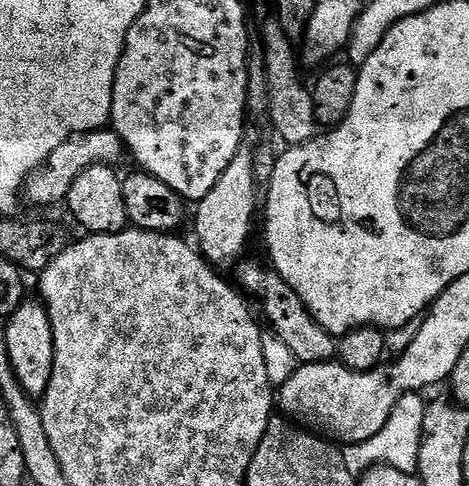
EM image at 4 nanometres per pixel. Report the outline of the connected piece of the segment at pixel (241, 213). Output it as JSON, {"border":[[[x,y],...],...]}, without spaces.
{"border":[[[247,147],[240,148],[239,153],[225,167],[221,179],[213,186],[213,191],[205,199],[197,202],[199,209],[195,213],[195,237],[197,248],[203,258],[212,266],[234,266],[244,256],[243,248],[251,237],[251,224],[255,221],[255,192],[257,186],[253,175],[253,152]]]}

